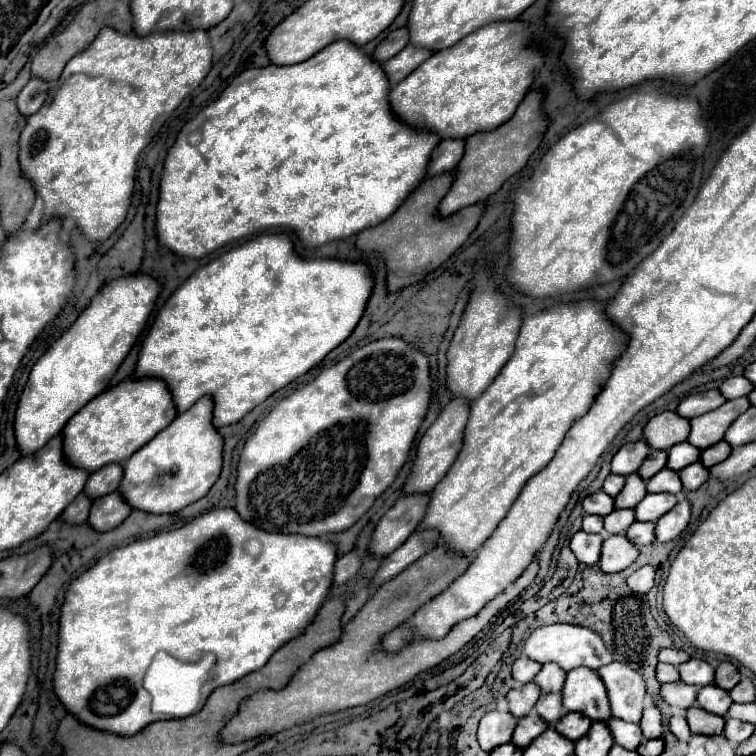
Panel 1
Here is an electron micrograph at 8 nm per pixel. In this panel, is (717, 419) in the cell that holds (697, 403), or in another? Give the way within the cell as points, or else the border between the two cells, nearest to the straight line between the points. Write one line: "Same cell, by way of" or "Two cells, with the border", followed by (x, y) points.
Two cells, with the border (690, 421), (696, 416), (701, 416), (706, 414), (706, 412), (720, 408), (727, 401)

